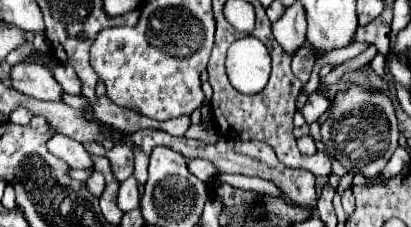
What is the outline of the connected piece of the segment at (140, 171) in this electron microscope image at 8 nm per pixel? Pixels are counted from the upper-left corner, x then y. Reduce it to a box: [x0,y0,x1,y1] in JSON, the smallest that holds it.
[134,148,148,184]

